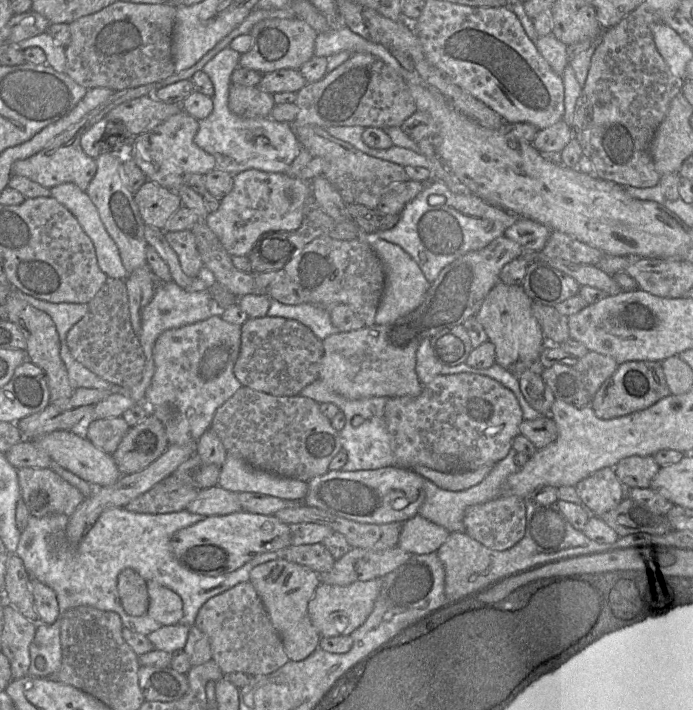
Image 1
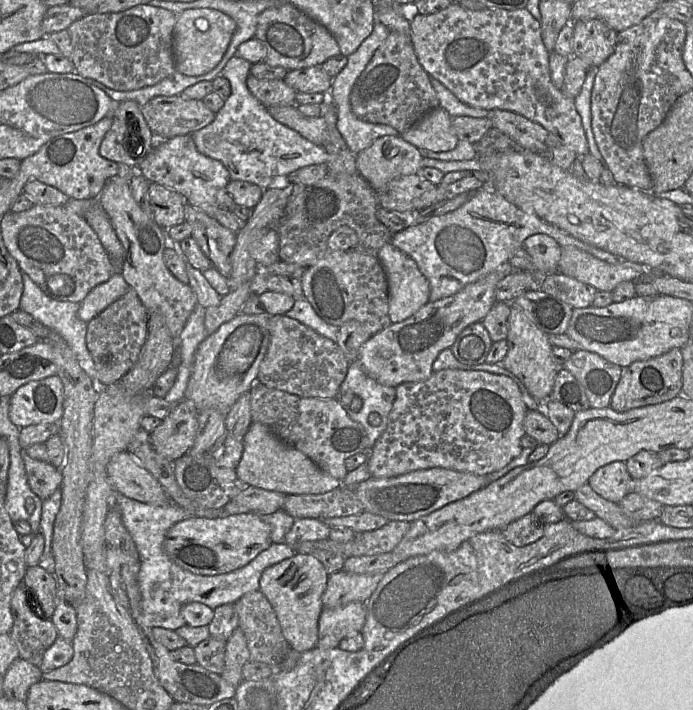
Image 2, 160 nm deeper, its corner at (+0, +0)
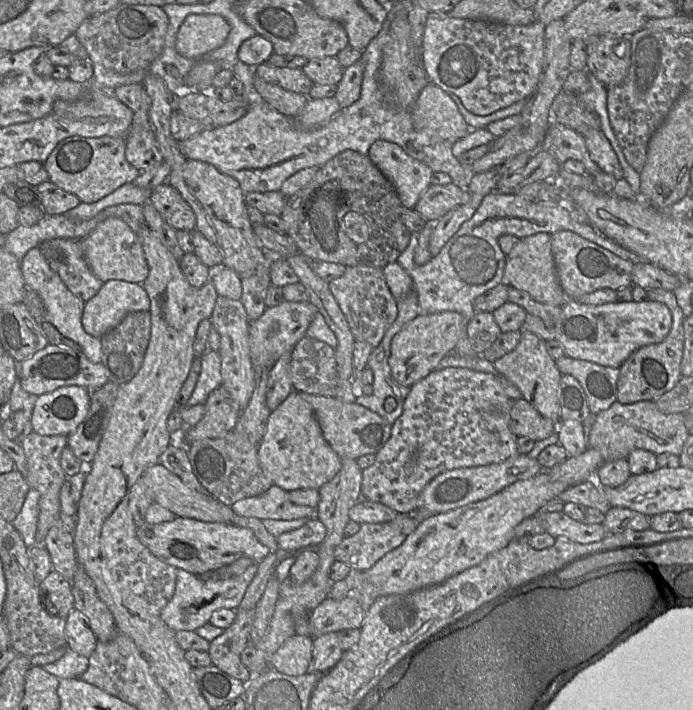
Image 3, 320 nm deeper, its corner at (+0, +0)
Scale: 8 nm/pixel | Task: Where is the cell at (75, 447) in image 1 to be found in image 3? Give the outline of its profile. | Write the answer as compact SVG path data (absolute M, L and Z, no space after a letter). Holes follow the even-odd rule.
M160 464L148 467L141 475L149 490L153 503L158 503L177 517L191 518L203 522L231 524L236 515L230 506L223 504L209 493L200 493L186 486L181 479Z

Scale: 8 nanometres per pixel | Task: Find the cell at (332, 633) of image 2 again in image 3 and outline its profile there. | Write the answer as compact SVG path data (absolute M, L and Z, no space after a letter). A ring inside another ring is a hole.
M337 632L314 637L310 671L320 674L328 672L341 659L343 651Z

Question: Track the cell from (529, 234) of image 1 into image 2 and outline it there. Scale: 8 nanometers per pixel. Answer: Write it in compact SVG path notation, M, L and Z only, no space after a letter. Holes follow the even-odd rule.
M534 234L526 238L522 248L530 255L533 269L533 290L539 291L544 279L558 271L558 263L561 256L561 247L546 234Z

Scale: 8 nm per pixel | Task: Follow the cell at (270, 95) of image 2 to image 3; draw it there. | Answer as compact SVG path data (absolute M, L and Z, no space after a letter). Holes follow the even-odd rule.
M268 61L255 67L254 75L267 83L303 95L308 95L314 85L301 68L275 67Z

